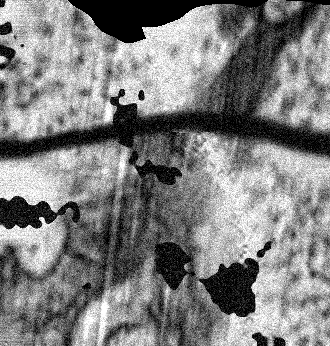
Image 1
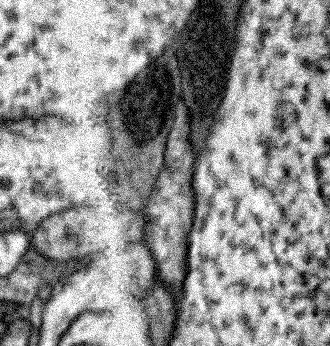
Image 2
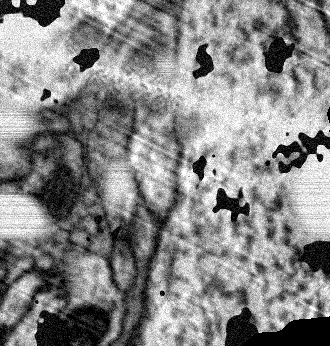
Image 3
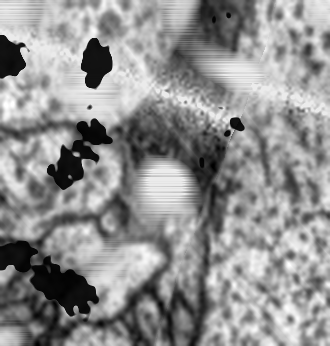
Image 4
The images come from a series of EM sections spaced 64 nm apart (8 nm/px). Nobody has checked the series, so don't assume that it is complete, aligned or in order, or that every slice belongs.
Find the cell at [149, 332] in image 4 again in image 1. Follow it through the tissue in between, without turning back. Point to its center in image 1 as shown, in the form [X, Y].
[177, 296]

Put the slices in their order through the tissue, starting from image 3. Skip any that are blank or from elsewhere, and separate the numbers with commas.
3, 1, 2, 4

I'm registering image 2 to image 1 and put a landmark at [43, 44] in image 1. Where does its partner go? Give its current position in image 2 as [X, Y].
[14, 2]

